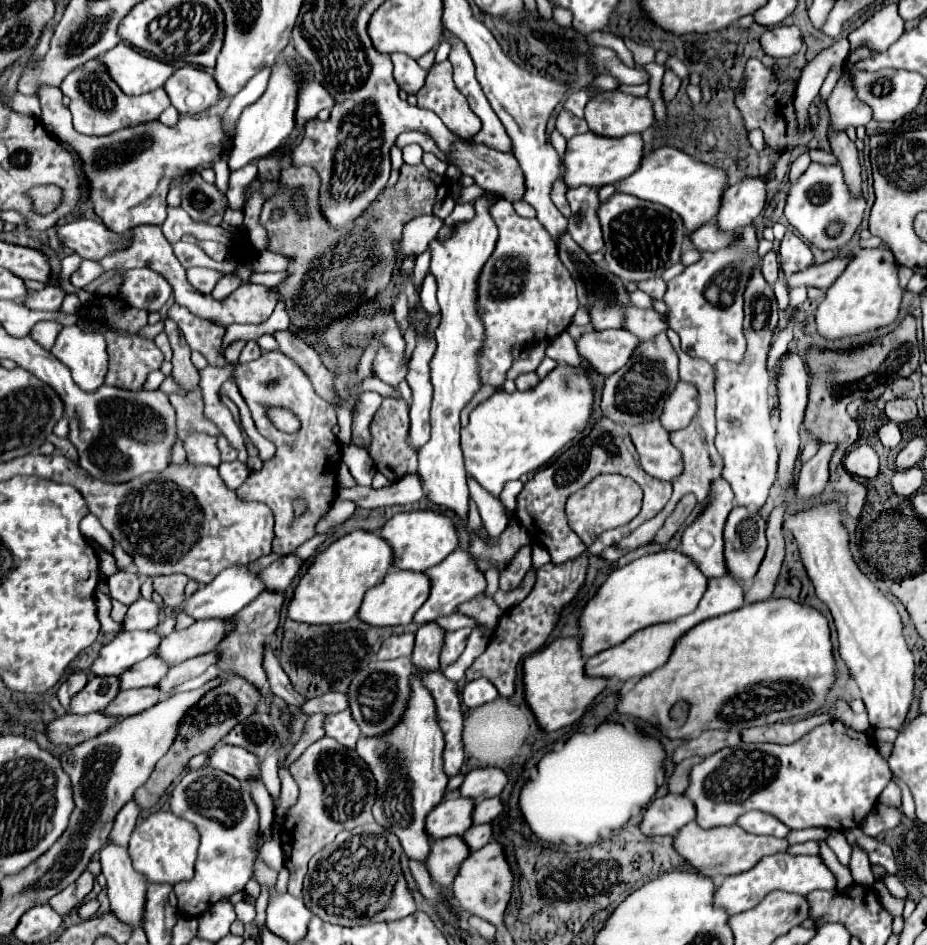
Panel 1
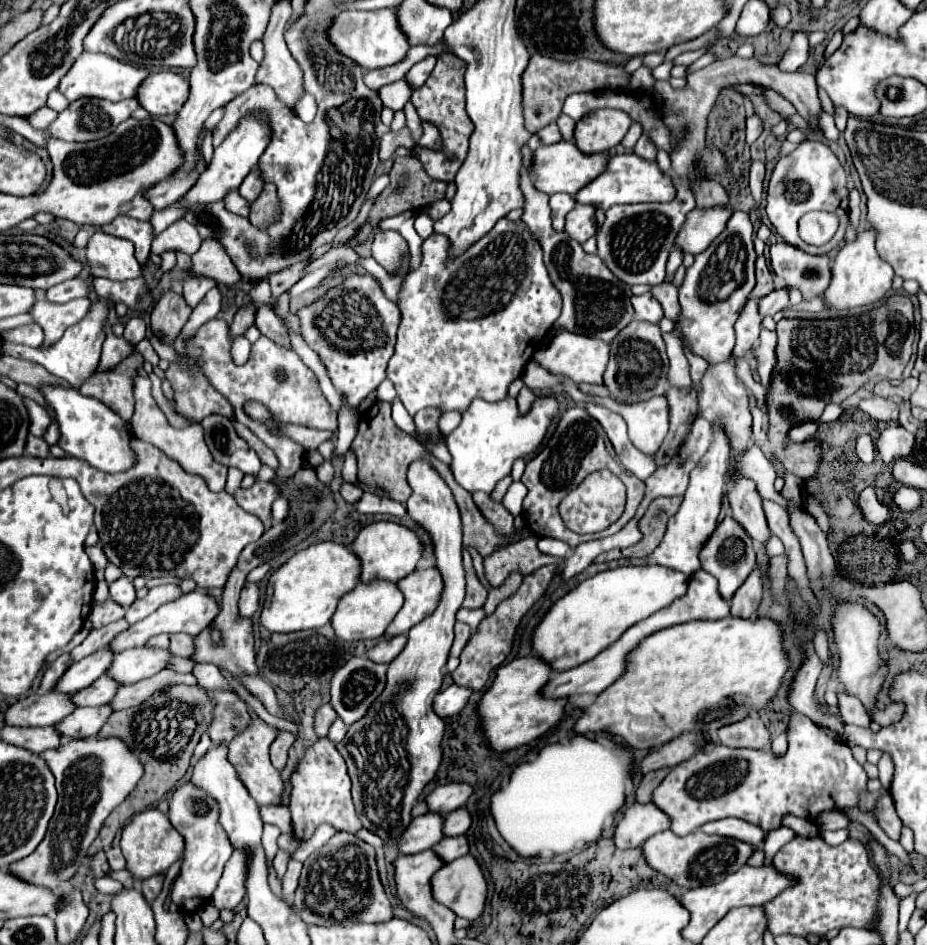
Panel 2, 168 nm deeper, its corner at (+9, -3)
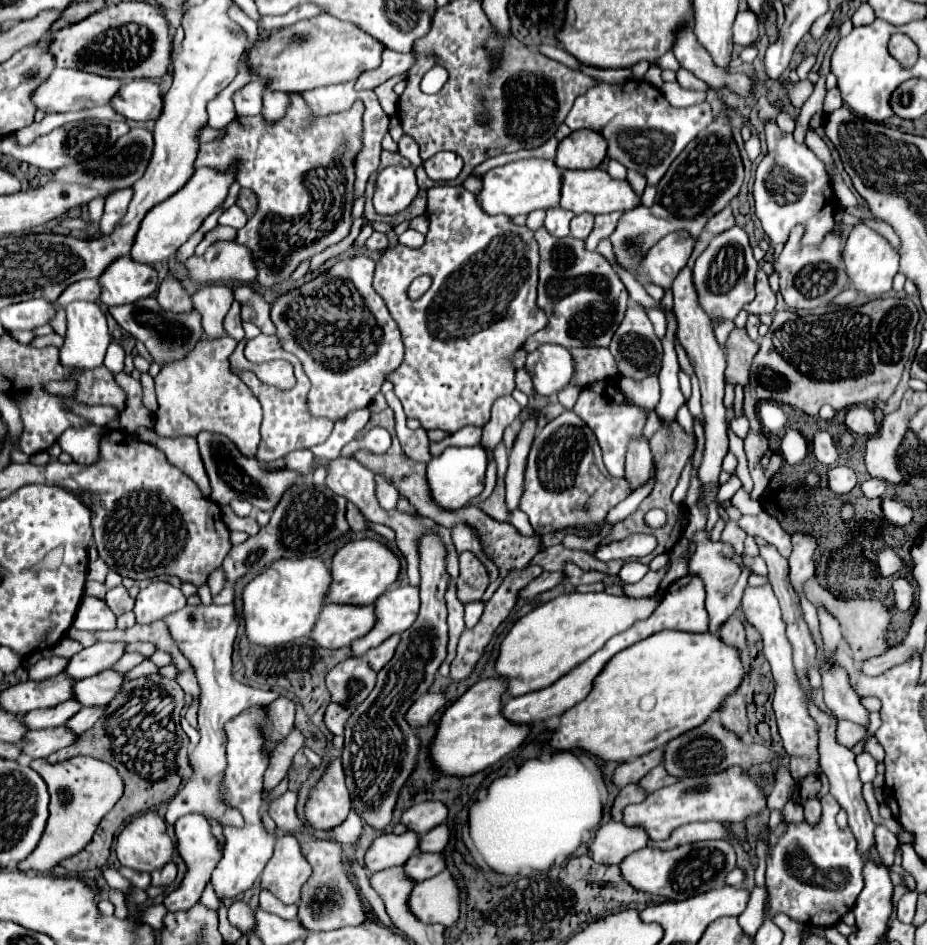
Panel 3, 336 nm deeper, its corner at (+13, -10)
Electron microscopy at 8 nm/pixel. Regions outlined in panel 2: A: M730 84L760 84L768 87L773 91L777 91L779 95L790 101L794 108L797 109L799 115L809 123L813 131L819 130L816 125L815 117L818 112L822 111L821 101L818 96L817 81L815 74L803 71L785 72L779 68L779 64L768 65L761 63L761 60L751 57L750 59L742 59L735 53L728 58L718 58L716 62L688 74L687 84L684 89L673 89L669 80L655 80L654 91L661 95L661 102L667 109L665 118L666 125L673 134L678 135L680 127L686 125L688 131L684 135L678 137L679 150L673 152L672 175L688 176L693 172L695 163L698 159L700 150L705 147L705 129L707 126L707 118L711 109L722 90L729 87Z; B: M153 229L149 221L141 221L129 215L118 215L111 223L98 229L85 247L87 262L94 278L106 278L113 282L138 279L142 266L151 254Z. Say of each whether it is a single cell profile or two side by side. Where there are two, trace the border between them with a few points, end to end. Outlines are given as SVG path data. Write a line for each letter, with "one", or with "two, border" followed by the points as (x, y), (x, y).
A: one
B: two, border (99, 229), (108, 234), (126, 238), (134, 247), (135, 258), (142, 264)

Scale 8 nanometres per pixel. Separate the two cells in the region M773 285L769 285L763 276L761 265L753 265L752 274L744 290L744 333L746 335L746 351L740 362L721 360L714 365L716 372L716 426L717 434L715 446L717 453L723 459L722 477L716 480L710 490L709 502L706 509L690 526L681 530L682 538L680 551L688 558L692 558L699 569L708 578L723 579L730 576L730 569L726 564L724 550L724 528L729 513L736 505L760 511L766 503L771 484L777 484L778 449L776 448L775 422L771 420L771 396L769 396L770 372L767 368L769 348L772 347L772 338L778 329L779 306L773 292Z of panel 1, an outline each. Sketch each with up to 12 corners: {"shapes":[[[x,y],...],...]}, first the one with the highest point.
{"shapes":[[[753,265],[746,351],[716,372],[715,446],[734,505],[777,484],[769,348],[779,306]],[[730,484],[712,485],[706,509],[681,530],[680,551],[708,578],[730,576],[724,528]]]}

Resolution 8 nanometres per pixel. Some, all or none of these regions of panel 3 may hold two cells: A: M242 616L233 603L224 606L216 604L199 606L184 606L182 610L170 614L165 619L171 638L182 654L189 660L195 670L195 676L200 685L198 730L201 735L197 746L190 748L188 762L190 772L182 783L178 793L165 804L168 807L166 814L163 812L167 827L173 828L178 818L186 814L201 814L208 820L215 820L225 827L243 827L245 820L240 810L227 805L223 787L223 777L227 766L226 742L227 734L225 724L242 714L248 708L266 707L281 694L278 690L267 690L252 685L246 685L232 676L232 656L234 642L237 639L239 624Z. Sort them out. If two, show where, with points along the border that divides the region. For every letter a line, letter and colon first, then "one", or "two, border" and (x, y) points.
A: one

